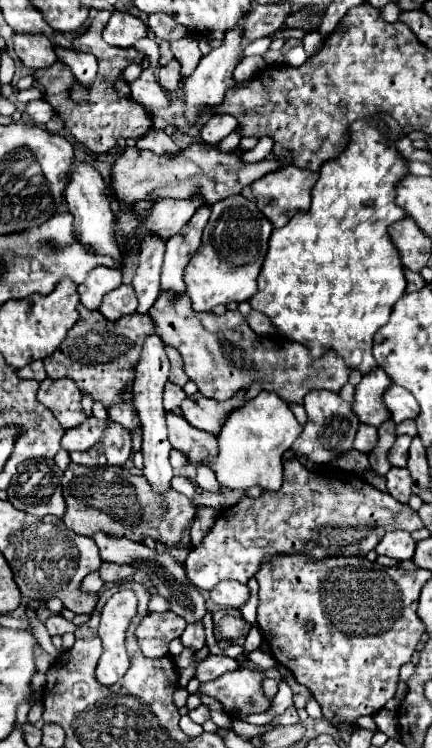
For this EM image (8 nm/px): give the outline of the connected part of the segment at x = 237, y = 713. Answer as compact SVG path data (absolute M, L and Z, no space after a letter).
M238 667L232 673L224 673L216 681L202 683L198 693L220 701L226 713L234 715L234 719L246 721L248 715L270 709L270 701L262 689L264 679L266 675L258 667Z

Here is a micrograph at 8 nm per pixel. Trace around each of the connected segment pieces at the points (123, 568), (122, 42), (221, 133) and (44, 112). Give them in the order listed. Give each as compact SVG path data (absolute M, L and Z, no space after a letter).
M104 561L98 573L104 583L120 583L120 581L126 581L128 577L132 577L134 569L132 569L132 565L112 565L112 563Z
M112 11L112 17L102 31L104 41L114 47L134 47L134 43L146 35L146 23L128 11Z
M212 115L200 129L202 141L208 145L218 145L220 139L230 135L236 129L236 119L230 115Z
M30 101L30 103L26 105L26 113L28 113L28 117L30 117L34 123L38 123L38 125L48 123L50 117L54 115L54 113L52 113L52 107L50 107L46 101Z

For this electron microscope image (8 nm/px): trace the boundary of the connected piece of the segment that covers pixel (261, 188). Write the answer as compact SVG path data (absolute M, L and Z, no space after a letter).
M294 165L282 167L278 171L266 173L264 177L256 179L252 185L248 185L242 195L248 197L248 201L254 201L258 209L264 213L264 217L274 225L274 227L284 227L290 221L290 215L296 215L300 209L310 207L310 189L318 181L318 173L308 171L308 169L298 169Z

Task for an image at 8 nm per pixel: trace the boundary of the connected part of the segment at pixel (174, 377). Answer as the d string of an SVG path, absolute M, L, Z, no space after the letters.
M166 347L166 355L170 359L170 381L176 385L186 385L188 383L188 375L184 373L184 361L180 357L180 353L176 353L176 349Z

